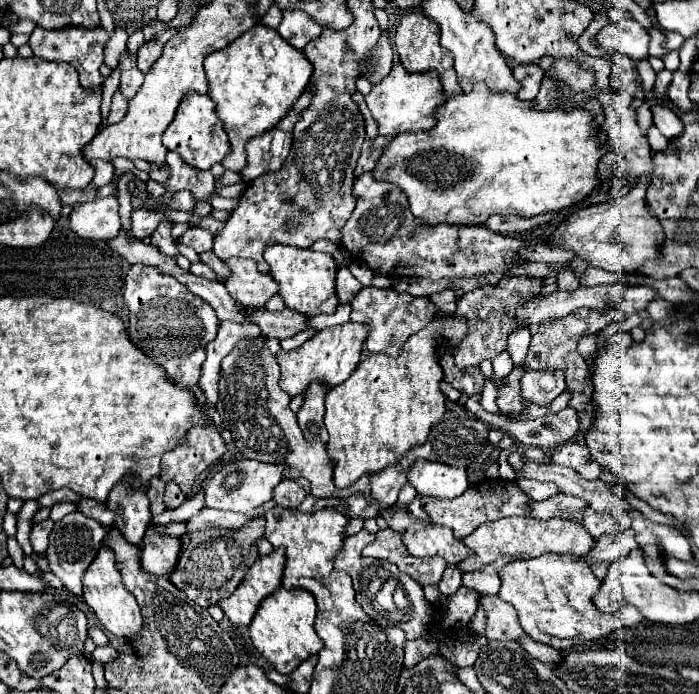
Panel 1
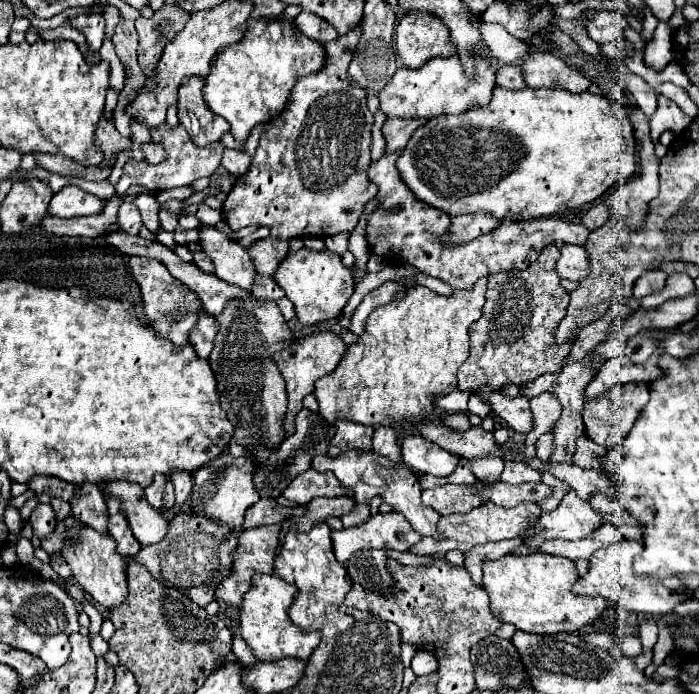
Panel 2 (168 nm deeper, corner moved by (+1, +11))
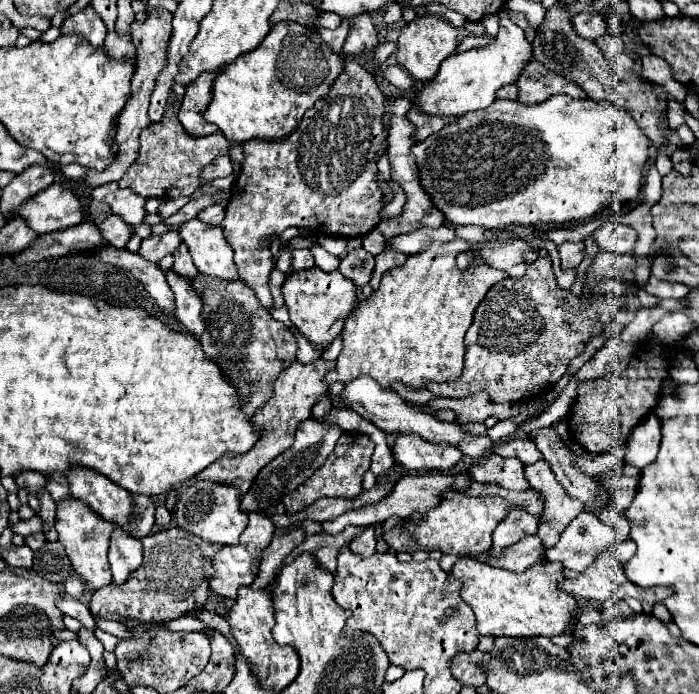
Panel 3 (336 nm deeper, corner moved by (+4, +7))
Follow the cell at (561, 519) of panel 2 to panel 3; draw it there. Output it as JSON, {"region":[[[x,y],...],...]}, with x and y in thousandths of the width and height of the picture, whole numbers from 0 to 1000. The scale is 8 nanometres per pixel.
{"region":[[[751,772],[731,790],[722,790],[722,795],[717,795],[711,804],[700,801],[697,795],[685,798],[685,801],[674,801],[674,804],[700,810],[702,816],[714,816],[714,818],[722,818],[731,824],[748,824],[771,807],[774,793],[777,793],[777,784],[774,784],[771,772]]]}

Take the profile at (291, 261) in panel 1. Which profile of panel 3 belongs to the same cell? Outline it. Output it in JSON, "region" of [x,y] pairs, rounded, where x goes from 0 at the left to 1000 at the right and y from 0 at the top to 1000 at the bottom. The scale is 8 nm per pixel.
{"region":[[[454,383],[416,395],[405,409],[408,441],[413,447],[419,470],[456,504],[468,504],[474,493],[488,481],[491,461],[508,444],[508,418],[508,409],[499,401],[494,401],[485,389],[462,392]]]}

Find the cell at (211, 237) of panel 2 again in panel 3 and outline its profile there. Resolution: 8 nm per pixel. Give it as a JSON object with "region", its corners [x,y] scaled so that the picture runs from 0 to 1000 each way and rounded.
{"region":[[[270,317],[259,323],[253,334],[270,354],[276,378],[288,395],[316,403],[342,401],[333,378],[333,360],[316,334],[316,326],[302,326],[288,317]]]}

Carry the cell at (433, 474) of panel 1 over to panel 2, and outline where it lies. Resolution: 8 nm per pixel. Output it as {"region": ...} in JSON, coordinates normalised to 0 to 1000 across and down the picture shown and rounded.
{"region":[[[584,628],[575,637],[575,660],[581,671],[587,671],[595,683],[618,683],[627,689],[644,686],[658,660],[627,640],[618,640],[615,634],[607,634],[604,628]]]}

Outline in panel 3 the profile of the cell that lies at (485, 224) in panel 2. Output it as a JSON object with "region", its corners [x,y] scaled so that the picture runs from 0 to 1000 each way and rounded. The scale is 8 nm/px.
{"region":[[[631,326],[631,329],[599,329],[594,334],[565,340],[557,354],[565,363],[588,369],[588,366],[597,366],[597,363],[605,363],[622,346],[625,349],[642,349],[648,343],[651,343],[651,331],[645,331],[639,326]]]}

